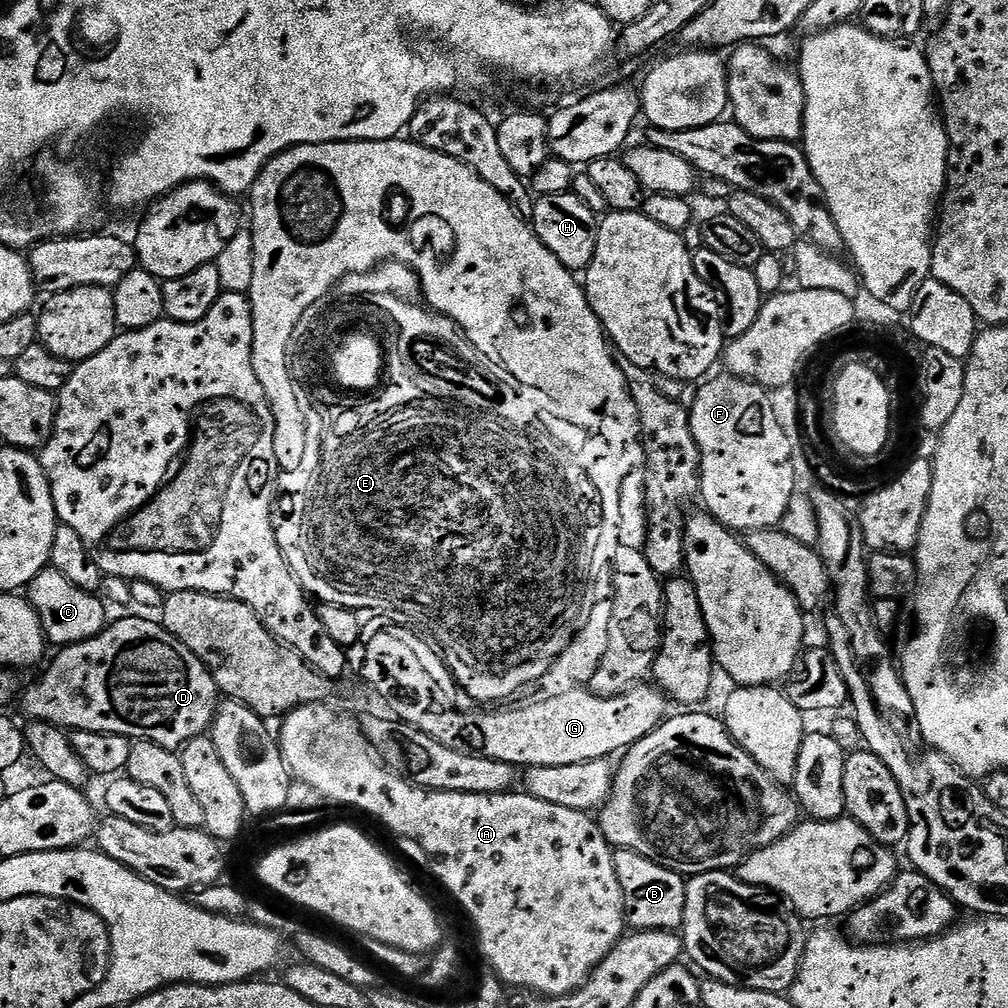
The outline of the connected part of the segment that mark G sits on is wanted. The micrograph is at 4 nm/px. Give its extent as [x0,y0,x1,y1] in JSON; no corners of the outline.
[415,686,664,769]

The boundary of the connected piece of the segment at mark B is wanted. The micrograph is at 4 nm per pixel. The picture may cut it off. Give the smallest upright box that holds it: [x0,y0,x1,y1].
[613,851,686,930]

